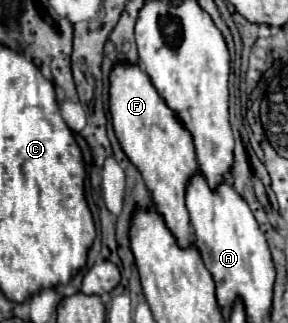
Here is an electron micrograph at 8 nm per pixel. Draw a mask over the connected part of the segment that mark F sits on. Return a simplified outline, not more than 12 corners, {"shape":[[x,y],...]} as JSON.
{"shape":[[140,68],[112,72],[110,114],[178,246],[192,136]]}

